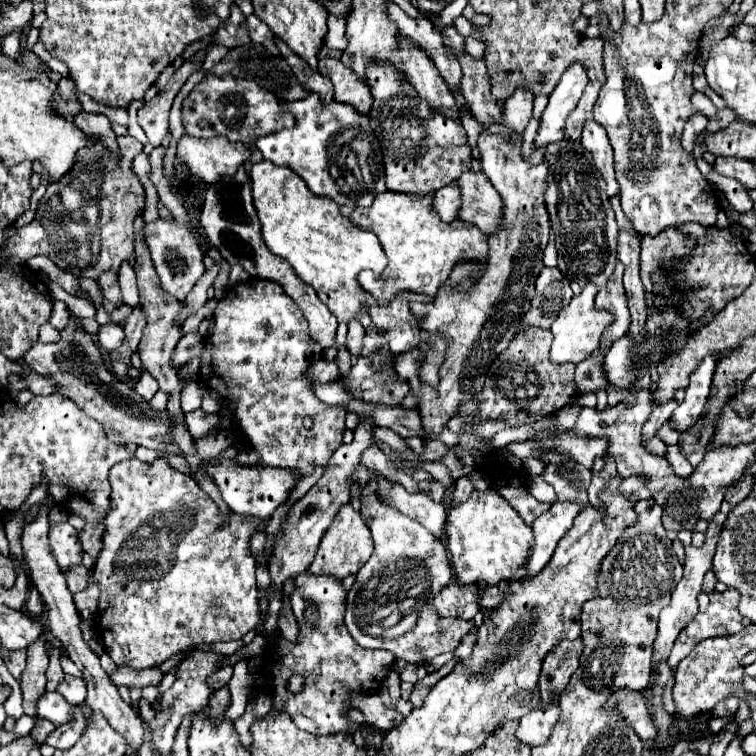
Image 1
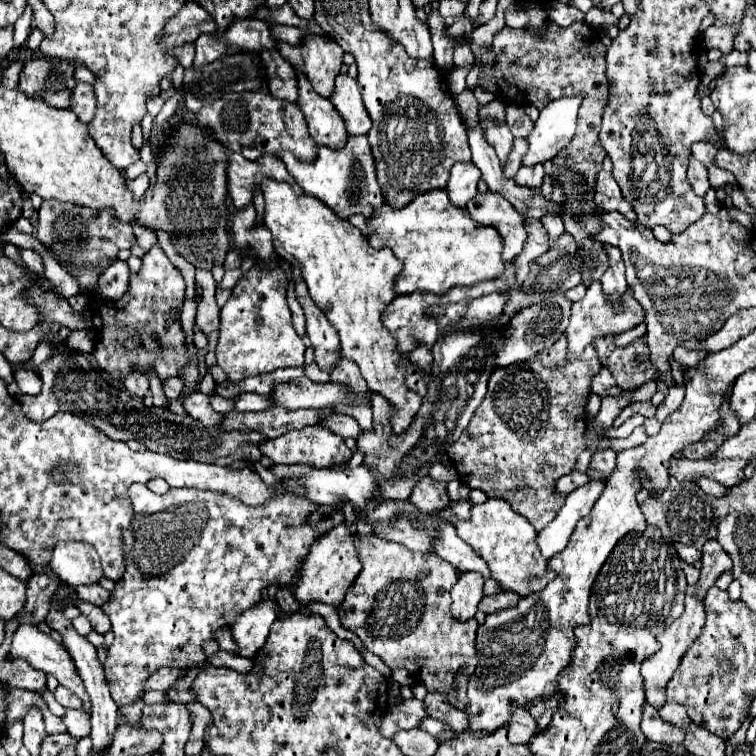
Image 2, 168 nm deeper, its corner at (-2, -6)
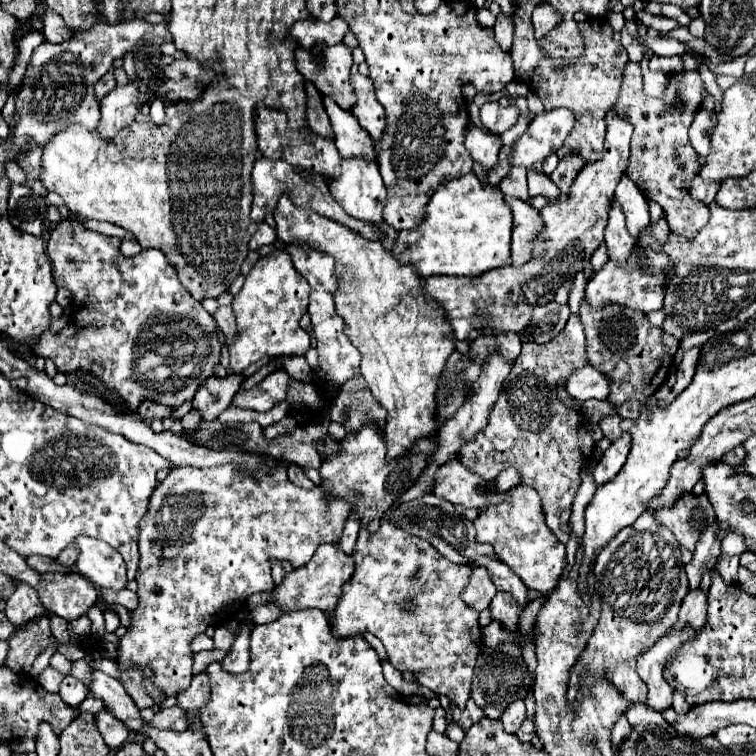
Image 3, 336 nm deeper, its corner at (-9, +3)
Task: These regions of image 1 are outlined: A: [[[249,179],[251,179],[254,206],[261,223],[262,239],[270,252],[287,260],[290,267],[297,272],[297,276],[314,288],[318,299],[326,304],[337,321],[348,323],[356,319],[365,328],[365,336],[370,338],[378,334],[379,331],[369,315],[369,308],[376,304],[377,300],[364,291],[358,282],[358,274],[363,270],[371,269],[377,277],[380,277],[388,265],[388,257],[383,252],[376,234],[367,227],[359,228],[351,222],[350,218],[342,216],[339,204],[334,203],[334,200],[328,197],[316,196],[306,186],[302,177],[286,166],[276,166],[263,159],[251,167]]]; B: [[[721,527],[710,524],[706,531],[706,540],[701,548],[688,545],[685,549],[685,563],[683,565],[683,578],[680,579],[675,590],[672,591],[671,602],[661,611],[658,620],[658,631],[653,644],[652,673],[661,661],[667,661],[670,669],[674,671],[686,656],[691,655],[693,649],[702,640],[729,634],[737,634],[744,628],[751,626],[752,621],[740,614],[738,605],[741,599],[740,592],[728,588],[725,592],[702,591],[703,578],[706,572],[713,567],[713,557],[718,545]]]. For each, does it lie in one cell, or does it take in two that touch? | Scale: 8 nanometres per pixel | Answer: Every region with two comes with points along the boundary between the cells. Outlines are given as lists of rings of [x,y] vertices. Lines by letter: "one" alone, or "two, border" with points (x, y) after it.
A: one
B: two, border (701, 591), (697, 595), (697, 612), (677, 635), (670, 648), (667, 660)

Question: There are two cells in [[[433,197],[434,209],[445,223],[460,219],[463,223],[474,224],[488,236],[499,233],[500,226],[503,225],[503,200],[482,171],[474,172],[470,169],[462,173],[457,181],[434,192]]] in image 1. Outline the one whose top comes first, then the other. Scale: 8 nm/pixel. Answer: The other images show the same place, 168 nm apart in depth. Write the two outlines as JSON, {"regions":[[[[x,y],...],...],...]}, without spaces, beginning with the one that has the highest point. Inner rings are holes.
{"regions":[[[[470,169],[457,181],[461,195],[457,219],[474,224],[488,236],[499,233],[503,225],[503,200],[486,174]]],[[[458,181],[439,188],[438,191],[433,193],[433,197],[434,209],[443,222],[449,223],[457,219],[459,205],[461,205]]]]}

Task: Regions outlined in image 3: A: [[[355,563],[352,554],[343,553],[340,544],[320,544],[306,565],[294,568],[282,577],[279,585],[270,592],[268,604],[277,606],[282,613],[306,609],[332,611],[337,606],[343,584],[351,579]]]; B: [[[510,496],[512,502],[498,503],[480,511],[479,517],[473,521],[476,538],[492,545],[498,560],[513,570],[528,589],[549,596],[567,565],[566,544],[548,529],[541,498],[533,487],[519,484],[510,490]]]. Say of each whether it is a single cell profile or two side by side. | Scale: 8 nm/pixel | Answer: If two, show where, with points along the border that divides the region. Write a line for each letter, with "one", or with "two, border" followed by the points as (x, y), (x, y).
A: one
B: one

